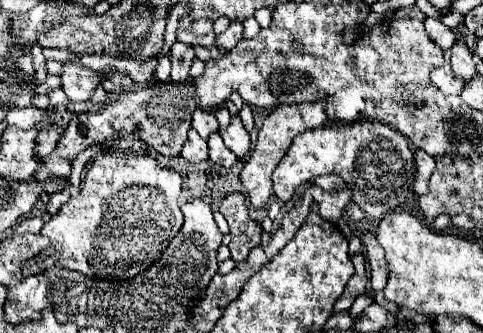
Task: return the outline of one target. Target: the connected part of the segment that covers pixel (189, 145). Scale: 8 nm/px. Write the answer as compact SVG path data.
M189 130L189 136L183 144L183 150L181 150L181 156L187 160L187 162L201 162L201 160L207 160L209 156L209 148L207 148L207 142L197 134L197 130Z

